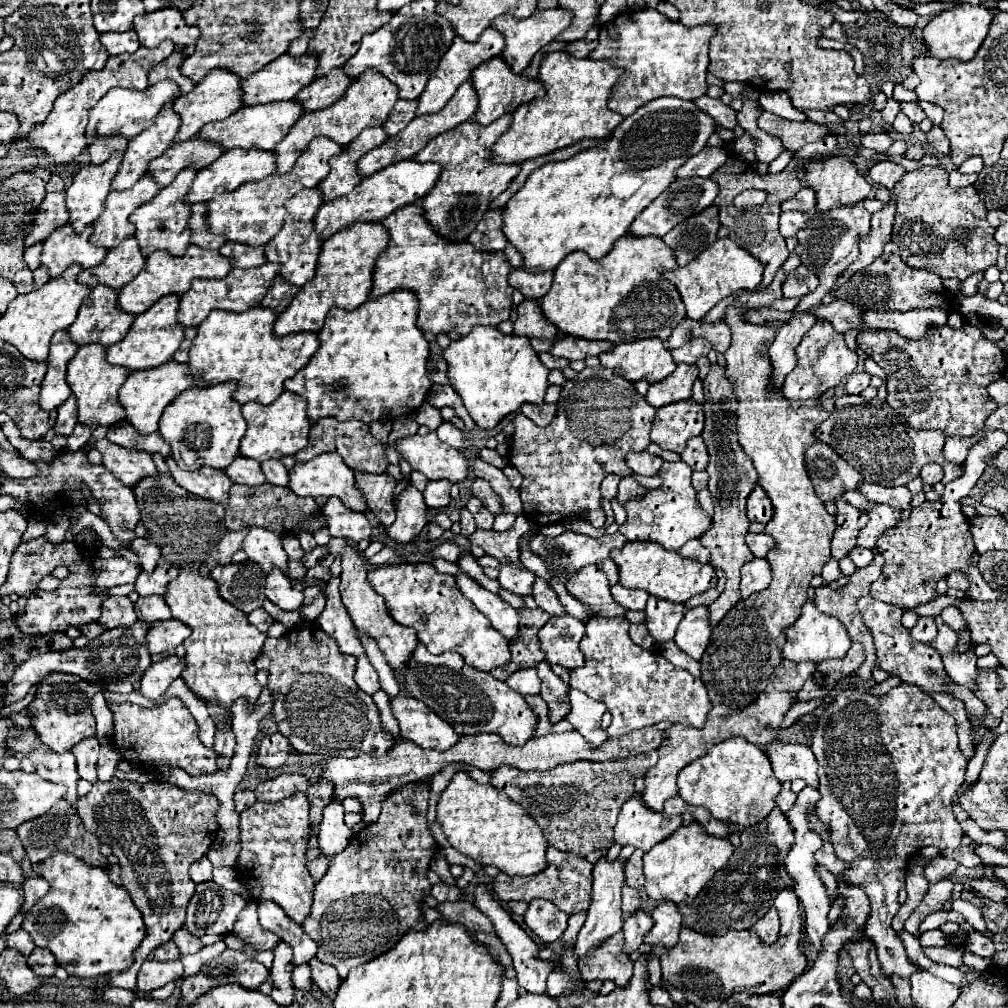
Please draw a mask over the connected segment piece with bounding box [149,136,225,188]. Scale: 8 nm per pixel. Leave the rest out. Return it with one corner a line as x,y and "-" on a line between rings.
193,136
185,142
179,142
179,144
173,144
171,148
167,148
163,156
155,158
149,164
149,172
155,176
157,184
161,188
165,188
175,180
175,176
183,168
187,168
187,166
205,168
207,164
217,160
223,152
225,150
221,148
221,144
209,144
207,140

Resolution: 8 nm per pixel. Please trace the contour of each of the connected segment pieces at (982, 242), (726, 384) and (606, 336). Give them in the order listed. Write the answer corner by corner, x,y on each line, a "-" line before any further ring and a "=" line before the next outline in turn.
921,166
895,184
897,214
893,224
893,242
901,248
901,258
913,268
923,268
941,278
965,280
973,272
985,272
997,264
995,228
987,222
987,208
973,186
951,188
943,168
=
711,364
711,372
705,376
703,386
705,386
703,388
705,390
705,404
703,404
705,428
703,428
701,436
709,450
709,466
707,466
709,486
707,488
713,498
715,516
713,516
709,532
705,532
705,536
701,536
699,540
711,552
709,564
715,568
721,568
727,576
725,590
709,606
709,614
711,614
709,620
711,620
711,624
717,624
741,600
741,592
737,588
739,568
753,556
749,552
749,546
745,544
745,534
749,528
749,518
745,514
745,500
747,500
749,492
753,490
753,486
757,484
757,472
753,470
751,460
743,454
743,450
737,442
737,432
735,432
737,430
737,394
735,394
733,382
725,376
725,368
719,364
=
621,236
613,250
601,260
589,258
585,252
571,252
561,264
555,268
555,278
551,290
541,298
541,310
545,318
555,324
561,332
571,336
587,338
587,340
611,340
615,344
621,342
637,342
643,338
659,338
667,342
673,328
687,318
685,304
677,292
677,288
665,280
663,272
677,266
675,252
665,246
659,236

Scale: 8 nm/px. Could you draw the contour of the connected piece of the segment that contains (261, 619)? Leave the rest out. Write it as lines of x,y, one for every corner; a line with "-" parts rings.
257,608
249,614
249,622
255,624
257,628
261,628
261,632
267,632
267,628
273,624
273,618
263,608

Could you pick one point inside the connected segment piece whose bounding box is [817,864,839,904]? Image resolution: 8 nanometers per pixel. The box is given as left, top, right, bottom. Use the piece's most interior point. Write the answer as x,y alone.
827,878

